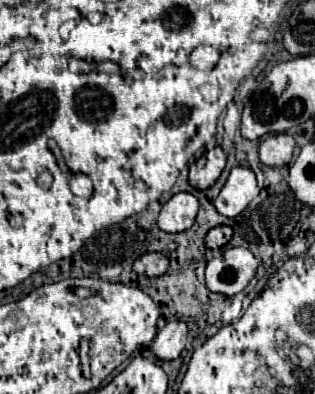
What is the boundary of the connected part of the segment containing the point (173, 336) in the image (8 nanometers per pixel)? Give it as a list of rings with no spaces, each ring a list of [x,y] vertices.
[[[169,322],[155,336],[155,340],[151,344],[151,350],[159,360],[175,360],[183,352],[185,340],[187,340],[185,322]]]

